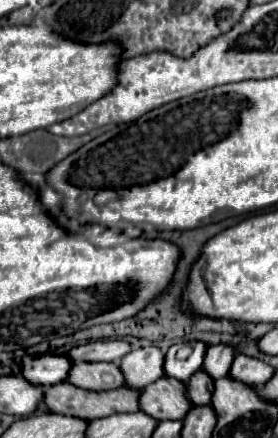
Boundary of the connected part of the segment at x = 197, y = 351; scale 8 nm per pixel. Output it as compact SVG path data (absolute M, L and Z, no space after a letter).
M193 343L189 357L181 361L181 359L177 359L177 345L173 345L165 353L165 365L163 365L165 377L175 377L177 381L187 381L201 367L205 349L207 347L203 343Z

